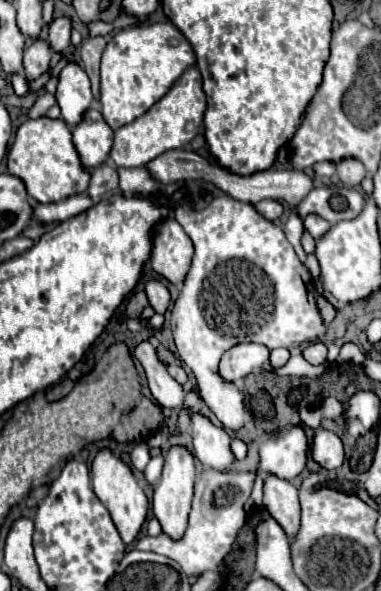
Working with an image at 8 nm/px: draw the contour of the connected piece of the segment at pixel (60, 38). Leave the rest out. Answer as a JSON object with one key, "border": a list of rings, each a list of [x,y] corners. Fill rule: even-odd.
{"border":[[[66,17],[54,19],[54,21],[50,23],[48,43],[50,43],[52,51],[62,53],[62,51],[70,45],[70,31],[72,31],[72,25],[70,25],[70,19],[66,19]]]}

